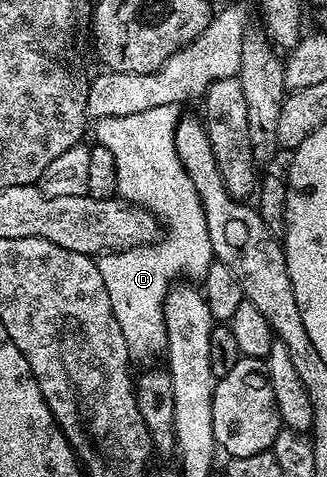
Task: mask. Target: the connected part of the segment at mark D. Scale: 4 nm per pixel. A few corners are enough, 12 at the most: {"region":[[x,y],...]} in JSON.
{"region":[[173,104],[104,118],[117,195],[164,229],[97,257],[131,357],[166,347],[164,306],[215,263],[174,149]]}

